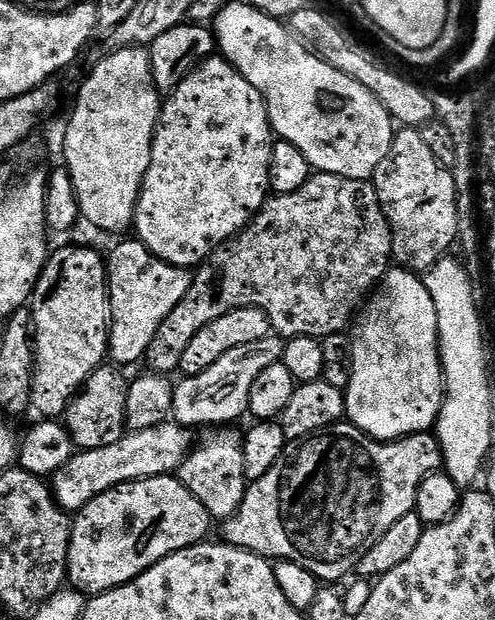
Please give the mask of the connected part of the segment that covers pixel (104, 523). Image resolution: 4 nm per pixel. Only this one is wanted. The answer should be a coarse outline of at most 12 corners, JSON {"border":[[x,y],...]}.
{"border":[[178,477],[142,478],[74,515],[70,585],[124,586],[199,545],[213,519]]}

